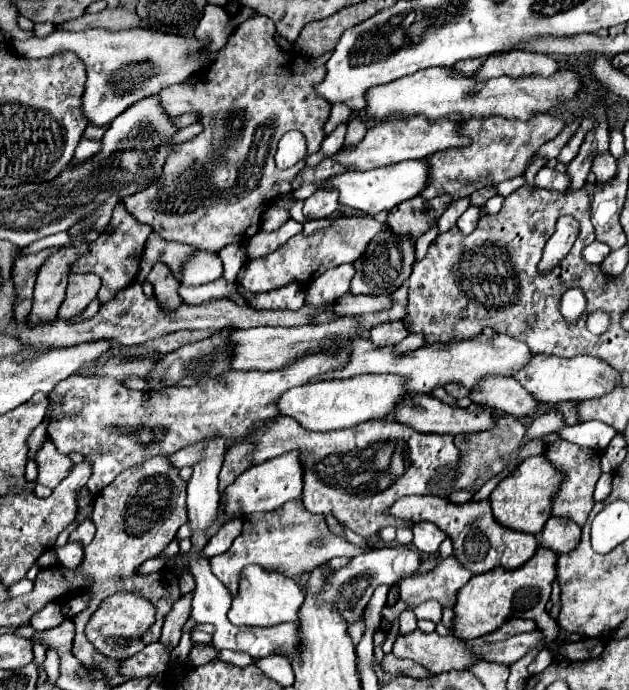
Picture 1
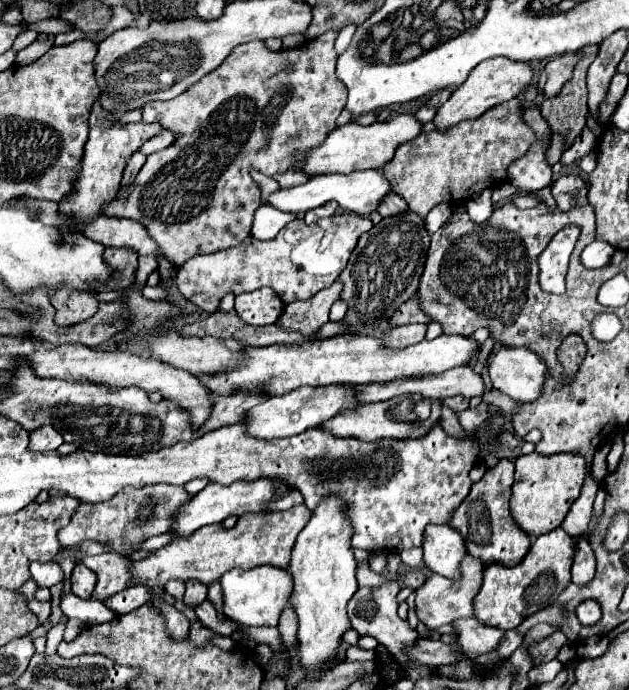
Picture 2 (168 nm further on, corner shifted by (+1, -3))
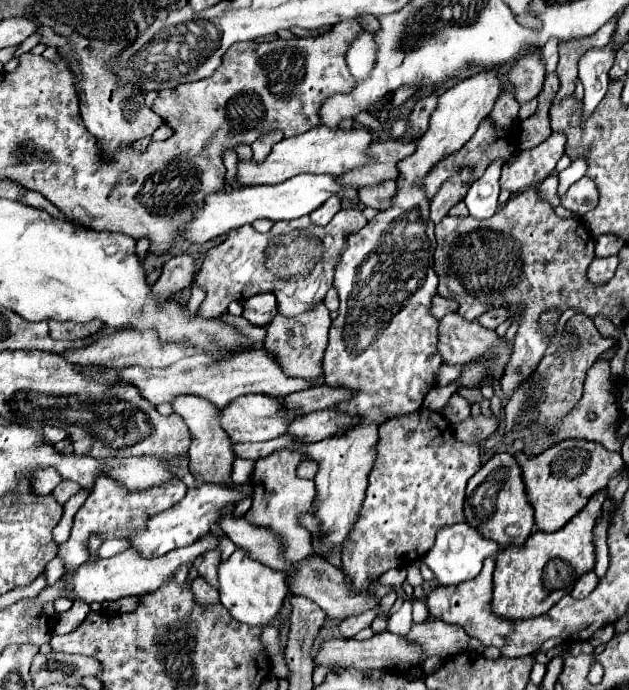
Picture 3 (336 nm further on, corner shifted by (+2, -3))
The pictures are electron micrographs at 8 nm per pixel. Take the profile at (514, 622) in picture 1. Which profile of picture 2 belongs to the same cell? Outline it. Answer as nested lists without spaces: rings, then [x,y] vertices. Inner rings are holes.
[[[467,617],[467,619],[457,619],[455,621],[457,633],[459,633],[459,645],[463,651],[469,655],[481,655],[481,653],[491,653],[499,647],[503,639],[503,631],[497,631],[497,627],[485,627],[477,623],[477,619]]]

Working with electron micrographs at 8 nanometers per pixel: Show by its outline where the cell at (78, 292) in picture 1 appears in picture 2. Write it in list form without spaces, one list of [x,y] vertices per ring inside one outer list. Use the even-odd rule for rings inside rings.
[[[57,291],[51,305],[55,307],[55,323],[61,327],[81,323],[97,313],[95,295],[83,291]]]

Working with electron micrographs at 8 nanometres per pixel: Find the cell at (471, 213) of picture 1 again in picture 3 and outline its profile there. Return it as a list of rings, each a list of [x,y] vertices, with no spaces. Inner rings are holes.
[[[496,159],[480,179],[476,179],[466,195],[466,205],[470,209],[470,215],[476,219],[488,219],[498,209],[498,195],[500,195],[500,169],[504,161]]]

